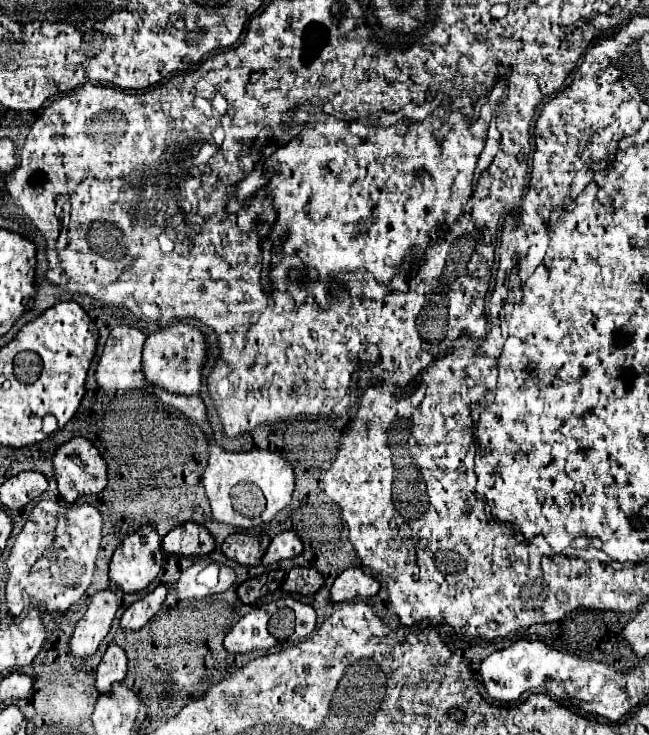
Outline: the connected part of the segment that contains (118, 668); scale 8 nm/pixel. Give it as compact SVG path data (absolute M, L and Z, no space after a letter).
M110 645L96 671L96 689L100 693L112 691L112 685L126 677L126 653L118 645Z

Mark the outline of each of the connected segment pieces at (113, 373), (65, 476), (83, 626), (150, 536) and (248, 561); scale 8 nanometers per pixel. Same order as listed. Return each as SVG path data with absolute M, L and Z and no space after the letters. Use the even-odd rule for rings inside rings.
M114 327L110 331L108 341L104 345L104 351L102 351L102 357L100 357L98 367L96 367L96 383L100 389L104 389L104 391L128 391L128 389L132 389L134 383L138 387L138 381L144 387L146 381L144 381L144 375L140 371L144 341L146 341L146 335L134 327Z
M76 437L60 445L52 457L52 463L60 497L68 503L74 503L76 497L80 497L82 493L98 495L106 487L106 461L100 457L90 439ZM74 449L84 455L84 469L70 459L70 453Z
M98 591L84 617L78 621L72 637L70 637L70 655L74 657L90 657L98 649L100 641L108 635L110 623L118 609L118 597L114 591Z
M142 527L136 533L128 535L116 547L112 561L110 561L110 571L108 571L110 585L120 589L122 593L138 593L138 591L146 589L156 579L156 575L160 573L160 567L162 567L162 559L164 559L164 553L160 549L160 537L158 537L156 529Z
M234 533L222 543L220 549L230 561L256 567L256 565L260 565L260 559L262 559L268 543L270 543L268 537L252 537L252 535Z

